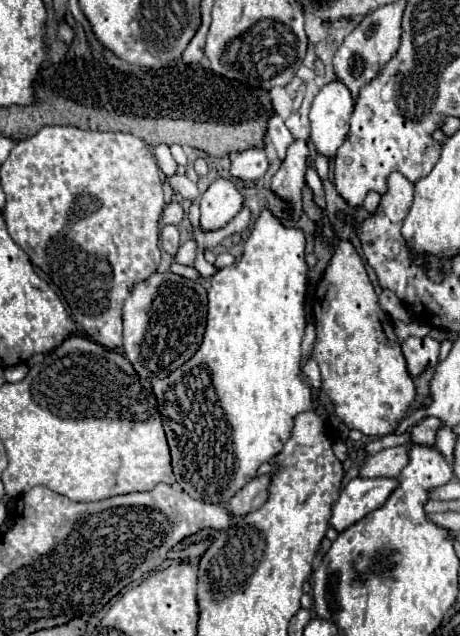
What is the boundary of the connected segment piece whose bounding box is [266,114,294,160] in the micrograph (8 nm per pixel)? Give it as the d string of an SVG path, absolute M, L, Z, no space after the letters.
M272 114L272 118L268 120L268 140L274 144L280 160L286 158L286 150L288 146L294 142L290 130L284 126L284 120L278 114Z

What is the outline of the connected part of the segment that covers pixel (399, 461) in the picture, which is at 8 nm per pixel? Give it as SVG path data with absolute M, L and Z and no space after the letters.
M408 446L386 448L386 450L380 450L378 454L366 458L364 466L360 468L360 476L366 476L366 478L374 478L374 476L398 478L406 464L408 464Z

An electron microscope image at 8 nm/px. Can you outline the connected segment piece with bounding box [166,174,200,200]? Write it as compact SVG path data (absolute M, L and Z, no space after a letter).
M172 174L172 176L166 178L166 182L168 182L172 188L176 188L182 198L196 200L198 194L200 194L200 192L198 192L198 186L196 186L192 180L188 180L184 174Z

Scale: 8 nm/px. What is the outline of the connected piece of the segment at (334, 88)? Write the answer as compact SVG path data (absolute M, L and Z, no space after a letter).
M342 82L326 84L314 98L310 108L310 140L316 152L334 158L348 134L348 118L354 110L354 100Z

